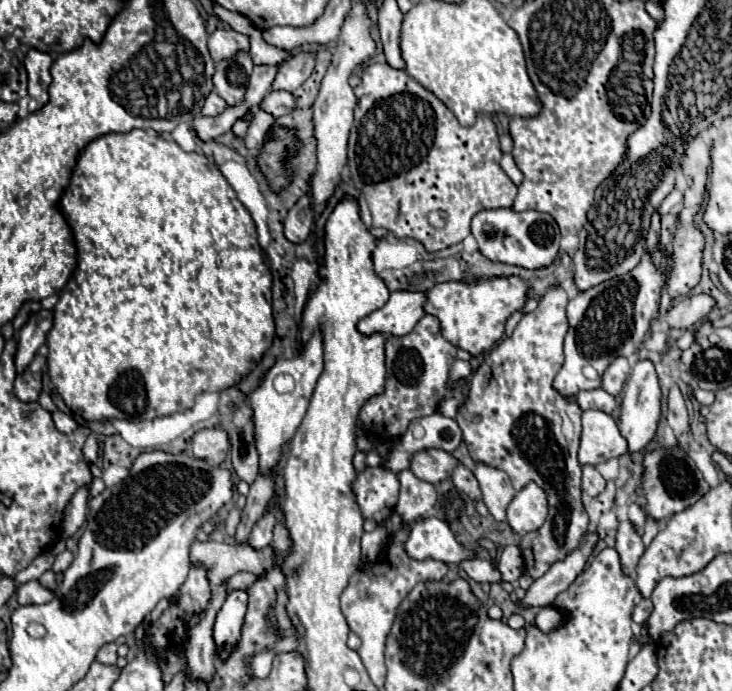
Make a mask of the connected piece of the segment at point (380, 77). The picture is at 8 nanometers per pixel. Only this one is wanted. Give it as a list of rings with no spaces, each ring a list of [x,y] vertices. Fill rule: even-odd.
[[[371,63],[361,75],[361,85],[355,87],[355,95],[357,109],[355,123],[349,135],[347,167],[355,189],[367,201],[373,217],[373,227],[383,227],[399,239],[417,239],[427,251],[435,253],[461,243],[471,233],[469,227],[475,213],[483,209],[513,207],[517,187],[499,167],[499,135],[489,115],[479,113],[475,125],[461,127],[441,99],[437,99],[421,83],[411,79],[405,71],[393,69],[387,63]],[[431,211],[447,213],[447,223],[443,229],[435,229],[427,221],[427,215]]]

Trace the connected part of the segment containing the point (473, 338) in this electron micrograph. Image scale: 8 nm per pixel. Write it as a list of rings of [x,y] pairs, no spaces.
[[[519,277],[479,281],[473,285],[465,285],[459,281],[441,283],[441,285],[435,285],[427,293],[425,313],[435,315],[439,319],[441,335],[449,343],[453,343],[455,347],[461,347],[461,349],[469,351],[473,357],[477,357],[483,351],[491,349],[491,345],[503,337],[505,321],[517,309],[523,307],[525,293],[527,293],[527,283],[521,281]]]

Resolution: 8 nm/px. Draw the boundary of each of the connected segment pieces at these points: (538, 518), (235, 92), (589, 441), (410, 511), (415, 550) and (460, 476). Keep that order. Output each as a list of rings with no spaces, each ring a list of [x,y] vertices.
[[[529,483],[521,489],[507,507],[507,523],[513,533],[529,533],[537,531],[547,517],[547,497],[543,489],[535,483]]]
[[[239,51],[233,59],[223,59],[215,65],[215,91],[227,101],[227,105],[237,105],[249,83],[249,73],[253,71],[253,59],[249,51]]]
[[[583,411],[581,416],[581,465],[599,465],[613,457],[627,455],[629,447],[615,419],[603,411]]]
[[[401,471],[399,481],[401,481],[401,493],[399,503],[395,507],[397,515],[403,521],[415,521],[423,517],[437,501],[435,487],[427,481],[417,479],[411,471]]]
[[[437,517],[419,519],[411,529],[405,549],[409,557],[419,561],[439,559],[445,563],[461,563],[465,559],[477,557],[477,553],[473,549],[463,547],[451,533],[449,525]]]
[[[457,465],[451,473],[451,481],[455,483],[455,487],[463,493],[467,493],[471,499],[479,499],[481,491],[479,491],[479,483],[475,479],[475,475],[465,467],[465,465]]]

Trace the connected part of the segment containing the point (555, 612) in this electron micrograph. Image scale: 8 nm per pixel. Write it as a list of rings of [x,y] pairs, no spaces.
[[[549,605],[549,607],[543,607],[543,609],[537,613],[535,625],[537,625],[543,633],[549,633],[549,631],[553,631],[553,629],[561,623],[561,619],[563,619],[561,611],[559,611],[559,609],[553,609],[553,607]]]

